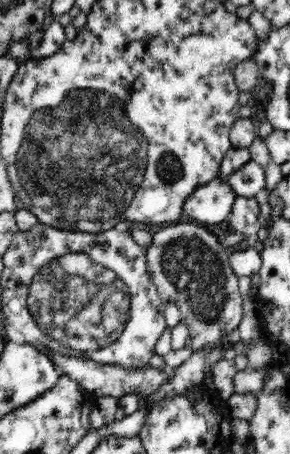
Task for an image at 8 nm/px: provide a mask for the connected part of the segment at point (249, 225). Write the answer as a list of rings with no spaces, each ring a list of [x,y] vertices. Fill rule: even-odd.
[[[235,197],[233,213],[227,217],[227,221],[237,233],[244,235],[247,243],[255,245],[259,240],[259,229],[263,226],[260,219],[261,208],[255,198]]]

